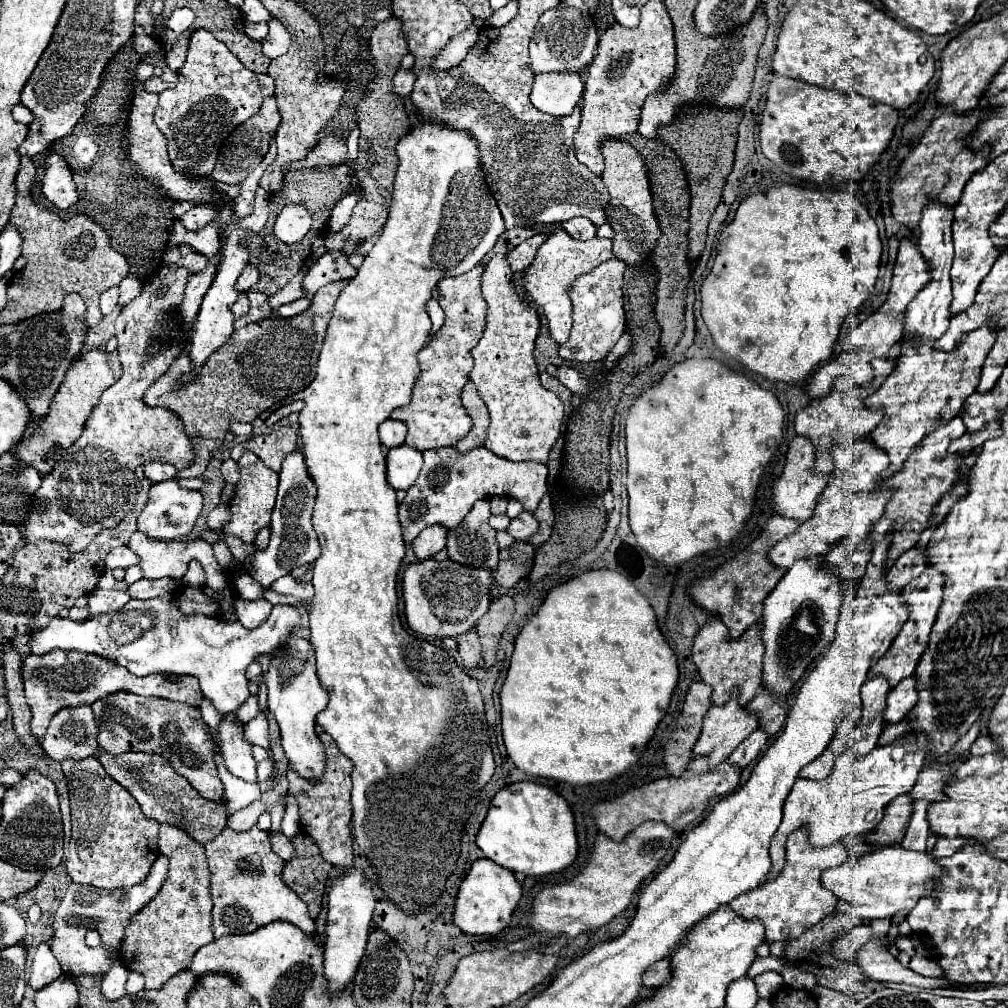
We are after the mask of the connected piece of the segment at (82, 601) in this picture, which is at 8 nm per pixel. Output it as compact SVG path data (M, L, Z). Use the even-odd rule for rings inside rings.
M79 598L73 608L69 610L69 618L75 622L83 622L89 620L89 608L87 608L87 598Z

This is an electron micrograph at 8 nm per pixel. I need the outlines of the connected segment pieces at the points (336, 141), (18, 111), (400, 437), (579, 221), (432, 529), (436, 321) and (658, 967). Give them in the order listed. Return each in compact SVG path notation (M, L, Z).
M333 130L325 138L319 140L317 148L307 156L307 160L293 162L287 167L286 172L299 168L317 168L317 166L339 166L347 164L347 144L345 138Z
M21 103L15 105L12 108L11 113L13 120L15 120L15 122L21 122L21 124L31 124L31 120L33 120L31 110L29 110L29 108L25 108Z
M385 420L379 426L379 438L381 444L387 448L395 448L401 446L405 442L405 434L407 434L407 426L403 422L395 422L395 420Z
M571 218L571 220L563 222L561 226L575 240L589 240L589 238L595 236L595 226L587 218Z
M427 526L415 540L413 540L413 552L417 554L419 560L431 558L439 550L445 548L447 542L447 528L443 526Z
M431 298L431 300L427 302L427 314L429 314L431 322L433 322L433 330L431 330L431 333L435 334L435 332L443 326L443 320L445 320L445 314L443 314L443 310L441 310L441 306L437 304L435 298Z
M659 960L659 964L651 964L647 972L643 972L643 986L645 988L657 988L665 984L671 978L671 968L669 960Z

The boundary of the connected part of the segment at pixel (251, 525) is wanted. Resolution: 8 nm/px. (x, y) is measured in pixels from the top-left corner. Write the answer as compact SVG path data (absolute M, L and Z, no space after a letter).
M245 452L239 458L239 468L241 468L241 480L239 486L235 488L235 496L229 502L231 510L231 520L223 528L225 534L233 534L241 538L247 544L253 544L257 532L265 526L269 526L269 518L275 506L275 496L277 496L277 484L279 484L279 474L267 468L253 452Z

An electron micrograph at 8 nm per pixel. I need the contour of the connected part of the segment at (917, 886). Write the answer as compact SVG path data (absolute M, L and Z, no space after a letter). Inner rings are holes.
M889 846L873 850L857 860L845 860L835 868L825 870L821 876L821 884L839 900L845 900L853 906L869 908L867 914L871 916L867 916L865 920L875 920L893 918L897 912L911 910L919 902L919 898L929 896L929 892L933 892L935 880L943 872L945 870L927 852L909 852L901 846Z

